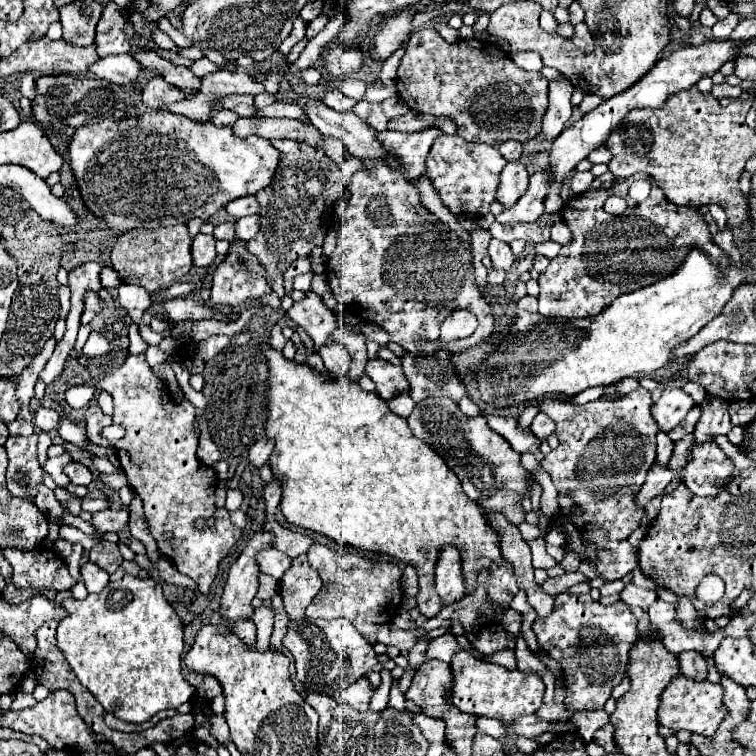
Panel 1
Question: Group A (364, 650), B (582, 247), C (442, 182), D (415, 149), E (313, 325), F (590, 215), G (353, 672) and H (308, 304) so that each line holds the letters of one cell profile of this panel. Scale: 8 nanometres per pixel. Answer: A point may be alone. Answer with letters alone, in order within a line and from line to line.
A G
B F
C
D
E H

